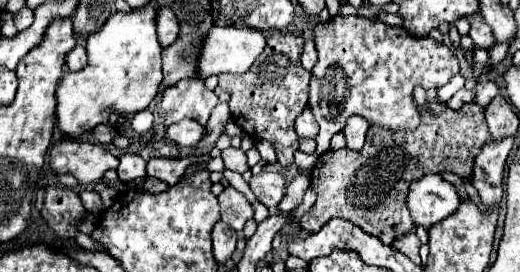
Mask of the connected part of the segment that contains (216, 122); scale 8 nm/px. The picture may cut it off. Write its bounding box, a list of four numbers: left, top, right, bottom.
[197,103,231,149]

